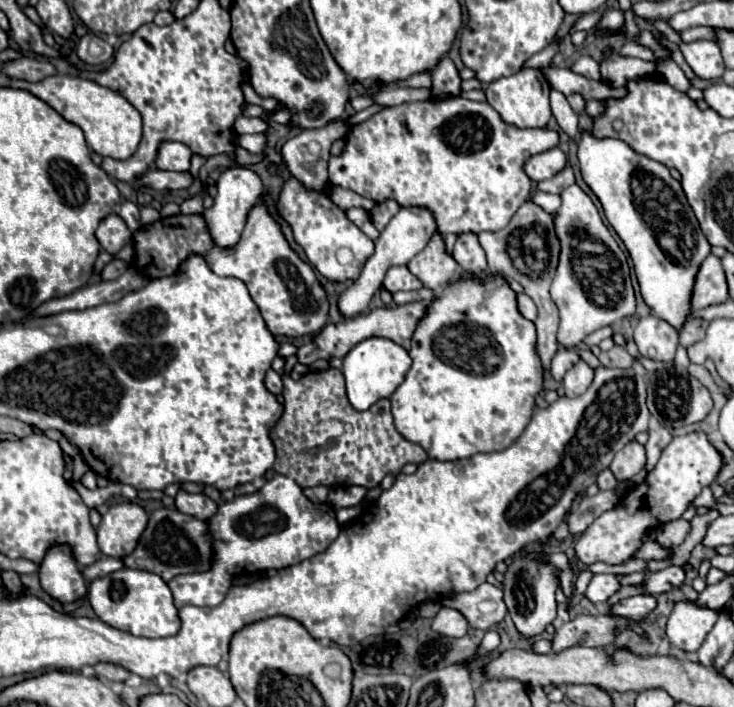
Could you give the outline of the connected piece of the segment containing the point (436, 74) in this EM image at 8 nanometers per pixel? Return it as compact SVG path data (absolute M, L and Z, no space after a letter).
M445 55L441 61L435 65L431 71L433 77L433 97L435 99L445 99L445 97L455 97L461 93L461 79L457 73L455 63Z

